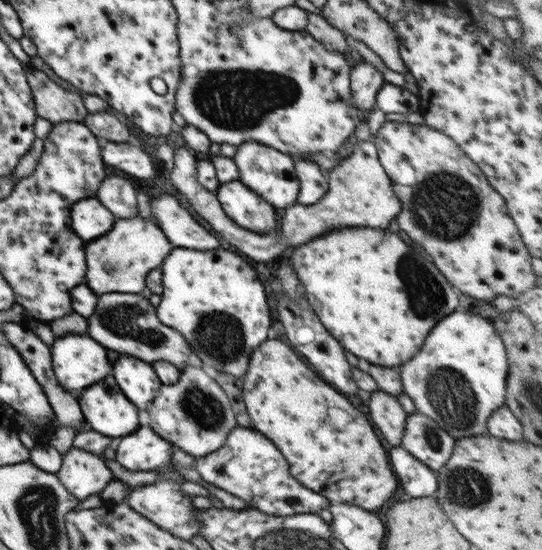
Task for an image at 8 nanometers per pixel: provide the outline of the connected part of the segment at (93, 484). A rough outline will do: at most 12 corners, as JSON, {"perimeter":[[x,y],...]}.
{"perimeter":[[74,447],[57,477],[79,501],[115,479],[101,455]]}

